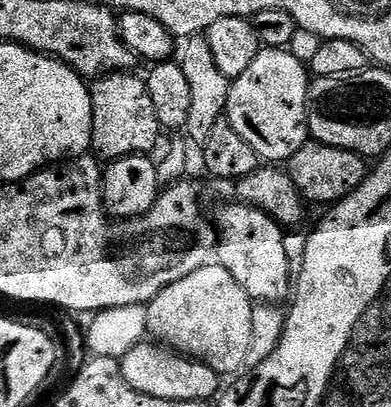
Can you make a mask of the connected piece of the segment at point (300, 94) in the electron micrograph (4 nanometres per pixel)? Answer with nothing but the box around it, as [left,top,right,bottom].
[226,47,310,165]

